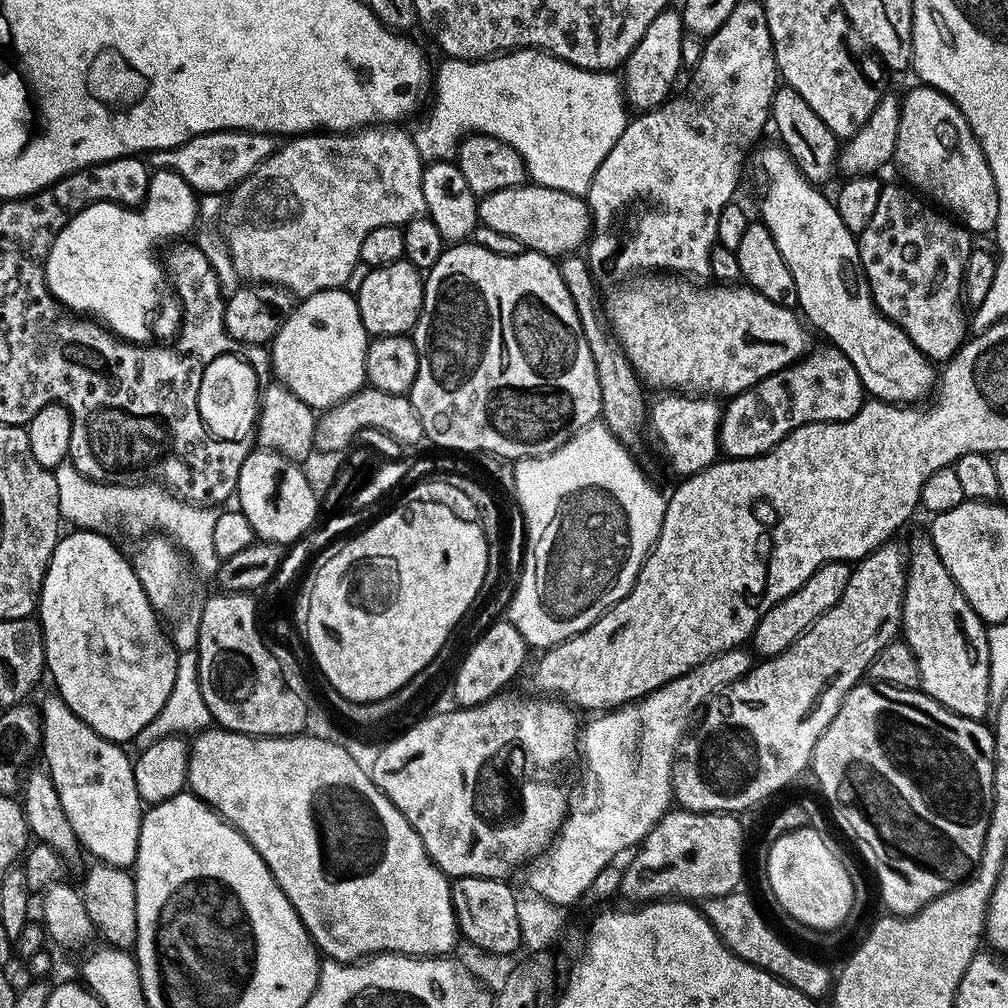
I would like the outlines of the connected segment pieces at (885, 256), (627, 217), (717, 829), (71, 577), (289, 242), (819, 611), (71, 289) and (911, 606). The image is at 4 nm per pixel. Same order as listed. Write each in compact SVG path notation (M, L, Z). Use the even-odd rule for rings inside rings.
M885 183L883 187L881 187L878 196L878 210L874 210L874 218L870 218L870 226L866 226L866 230L862 230L858 233L860 270L865 282L868 284L870 294L874 298L874 302L882 315L884 315L887 320L893 320L896 325L908 335L910 342L914 342L914 346L918 346L918 350L922 350L922 354L928 357L929 360L933 362L947 362L952 359L954 353L965 344L970 336L970 316L969 313L964 313L966 304L962 297L964 294L964 267L966 266L966 262L970 258L970 254L974 247L974 241L972 241L974 240L974 236L963 224L953 222L951 219L948 219L949 221L944 220L945 213L943 211L937 210L931 203L921 199L915 191L909 190L903 183L901 184L902 185Z
M738 2L734 8L734 14L730 14L730 18L726 22L722 22L722 26L714 35L707 37L706 43L704 45L704 53L701 56L701 62L694 70L694 76L696 76L696 96L697 100L676 100L677 98L669 99L667 102L660 105L658 108L653 108L651 110L645 111L637 120L634 118L629 119L625 126L624 133L618 138L618 142L613 146L613 149L606 154L605 160L600 166L595 174L593 174L593 180L589 184L586 199L588 201L588 206L592 210L592 234L586 245L586 256L590 261L591 267L598 270L598 268L613 268L616 272L636 272L632 274L648 274L653 270L667 270L672 274L687 274L692 278L700 278L696 276L708 276L712 270L712 249L717 247L717 234L718 234L718 220L719 215L722 214L723 208L733 203L734 197L732 196L736 192L736 183L740 180L740 144L744 148L748 148L760 135L764 132L764 124L769 123L770 120L770 109L772 107L772 99L776 93L778 87L778 73L776 71L776 59L774 58L774 46L772 45L772 39L770 38L770 26L766 26L766 14L764 13L763 3L756 2L756 4L744 4L744 2Z
M674 808L671 809L666 815L660 819L655 827L648 832L648 836L644 841L641 841L639 845L636 858L630 863L630 867L624 872L622 876L622 882L620 882L619 895L625 897L629 903L641 904L651 903L657 899L669 899L679 898L683 900L705 900L710 897L720 897L722 894L728 894L735 891L741 884L739 884L742 878L742 858L744 852L742 850L744 846L744 832L739 822L741 820L737 815L733 813L710 813L710 812L692 812L688 809Z
M72 530L72 533L61 535L60 540L54 546L54 554L50 558L50 566L46 570L46 578L42 582L40 591L40 603L38 605L38 623L43 632L43 647L47 671L56 683L55 691L70 706L72 713L80 720L86 721L91 728L108 740L117 742L132 742L139 731L142 730L163 708L163 704L170 697L171 687L174 686L177 651L172 643L169 633L164 632L160 625L161 617L152 608L150 598L146 596L146 590L142 590L142 582L138 582L136 572L132 569L129 557L124 556L104 537L100 530Z
M369 126L335 134L300 134L289 140L292 141L285 148L277 147L241 184L231 189L222 212L222 231L224 240L228 243L232 264L241 278L257 284L275 284L277 288L287 288L293 297L303 298L322 290L345 287L350 272L356 264L361 263L362 242L366 242L366 234L370 234L370 230L378 230L378 226L406 225L425 211L422 178L426 164L421 160L418 146L414 146L411 135L407 131L404 133L400 126Z
M844 562L824 564L794 594L790 594L782 602L775 604L758 622L750 641L755 655L760 658L777 656L790 647L796 639L809 628L822 614L829 612L838 602L842 590L850 582L852 568Z
M157 169L156 171L153 171L151 173L150 179L148 181L146 197L137 208L132 206L125 206L122 203L112 203L110 201L98 201L96 204L90 204L85 206L85 208L82 209L80 212L74 213L73 216L68 217L66 220L64 220L63 223L59 225L58 231L55 233L55 235L53 235L48 245L48 257L46 258L46 262L45 262L45 282L48 283L49 292L53 296L53 298L57 300L58 304L65 306L65 308L67 308L69 312L73 314L81 314L80 312L89 312L89 314L92 315L94 319L101 320L101 322L105 324L105 325L104 324L101 324L101 325L103 325L103 327L107 329L107 331L111 333L113 337L119 338L121 341L127 342L129 345L143 344L145 346L152 346L152 345L155 345L157 342L171 341L173 337L175 337L177 333L179 333L182 309L180 307L180 300L178 299L178 297L176 297L175 291L170 290L170 281L168 279L167 271L165 271L165 269L162 267L161 261L160 261L160 264L158 261L156 261L156 254L154 250L160 247L166 240L168 240L167 242L170 242L170 241L185 237L182 235L186 233L188 233L189 235L195 229L198 219L199 219L199 201L198 201L197 193L195 192L195 189L192 189L189 186L189 184L185 182L185 179L182 178L179 174L177 174L177 172L170 171L168 169Z
M931 535L916 536L906 544L906 575L904 577L904 605L902 606L902 638L910 646L920 671L920 688L930 698L946 706L954 714L983 721L992 708L990 698L990 650L988 628L966 602L962 590L950 578L950 570L942 566L938 550L934 550Z

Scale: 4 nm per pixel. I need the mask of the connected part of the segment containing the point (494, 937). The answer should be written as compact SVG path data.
M457 876L452 880L452 905L456 911L456 923L461 937L464 936L476 948L481 948L484 952L492 952L493 957L512 956L515 948L521 947L519 924L516 901L517 893L512 893L512 888L508 885L507 879L495 880L487 876L478 878L477 876Z

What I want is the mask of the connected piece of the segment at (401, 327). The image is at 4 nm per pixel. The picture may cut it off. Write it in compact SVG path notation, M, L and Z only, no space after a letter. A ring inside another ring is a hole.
M399 260L390 266L371 269L355 298L369 337L403 336L415 329L420 317L424 305L424 276L410 261Z

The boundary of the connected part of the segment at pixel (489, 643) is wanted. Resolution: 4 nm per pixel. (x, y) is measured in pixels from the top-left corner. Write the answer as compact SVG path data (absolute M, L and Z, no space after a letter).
M501 618L497 624L486 628L475 637L476 645L465 654L464 661L456 672L456 685L453 686L452 692L456 695L455 703L465 708L485 704L493 696L503 693L507 689L504 687L519 674L524 659L527 658L528 652L530 653L530 646L524 641L522 634L518 634L516 627L507 619Z

